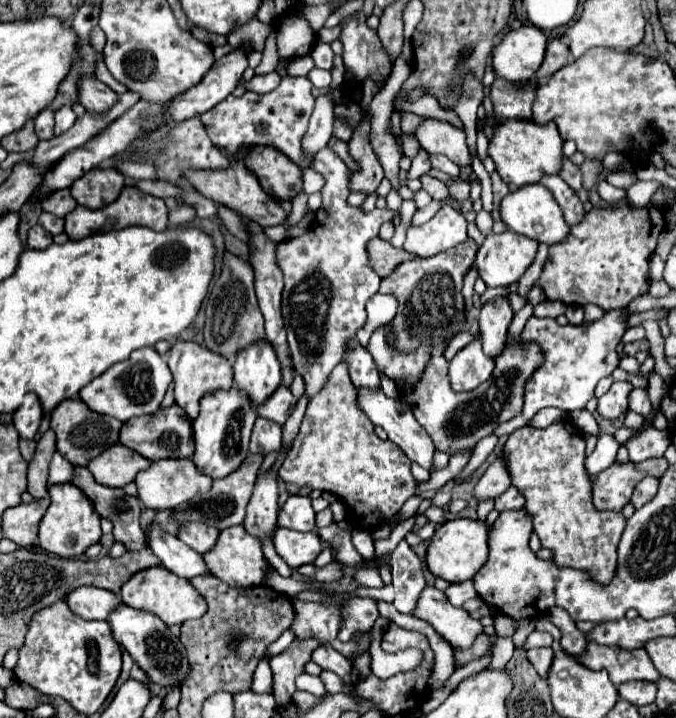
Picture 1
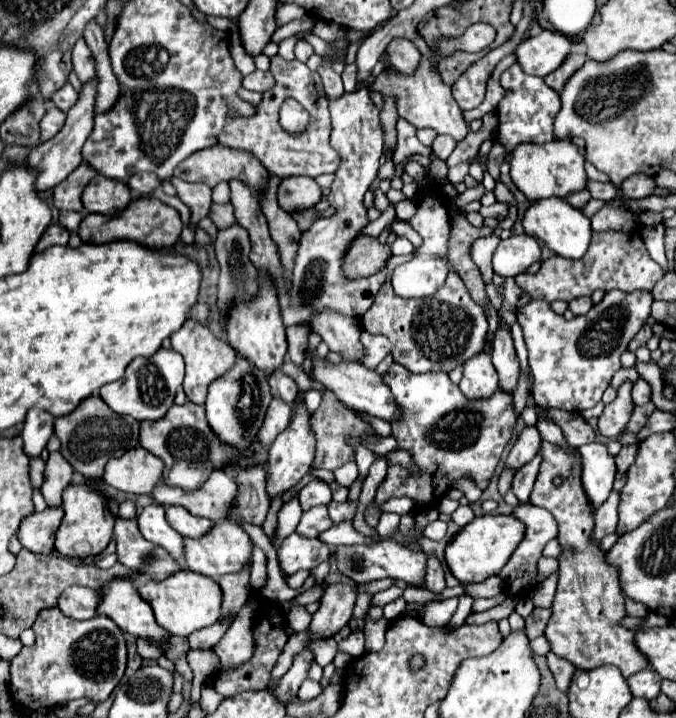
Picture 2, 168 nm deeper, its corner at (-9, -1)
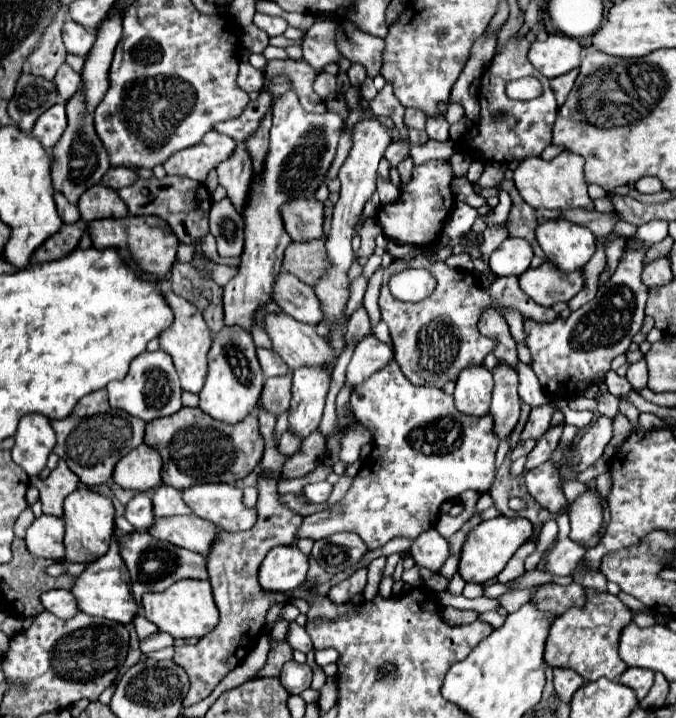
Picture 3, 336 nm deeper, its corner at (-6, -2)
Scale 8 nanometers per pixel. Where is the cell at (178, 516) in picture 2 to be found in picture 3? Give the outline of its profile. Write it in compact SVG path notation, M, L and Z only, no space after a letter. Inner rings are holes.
M164 483L158 485L154 497L154 515L156 517L170 517L170 515L190 515L190 507L182 499L182 491L174 487L166 487Z

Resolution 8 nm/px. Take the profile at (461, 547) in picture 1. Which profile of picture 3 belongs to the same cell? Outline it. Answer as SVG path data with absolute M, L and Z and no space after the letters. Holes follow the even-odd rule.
M496 517L490 521L482 521L476 529L472 529L466 537L462 559L460 559L460 575L468 583L486 583L500 575L500 571L506 567L510 557L516 553L520 545L524 545L534 533L534 525L524 517Z

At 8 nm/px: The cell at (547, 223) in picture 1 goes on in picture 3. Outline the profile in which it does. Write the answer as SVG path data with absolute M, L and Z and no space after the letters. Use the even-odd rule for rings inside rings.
M546 221L538 225L536 239L548 261L564 273L582 269L596 251L594 233L588 227L574 223Z

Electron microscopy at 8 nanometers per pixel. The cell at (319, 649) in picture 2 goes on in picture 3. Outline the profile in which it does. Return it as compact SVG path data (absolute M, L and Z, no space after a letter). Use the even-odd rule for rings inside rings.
M290 623L290 625L288 625L286 641L288 641L288 645L290 645L292 649L296 649L296 651L304 651L304 653L308 653L308 651L312 649L312 641L310 641L306 629L300 627L298 623Z

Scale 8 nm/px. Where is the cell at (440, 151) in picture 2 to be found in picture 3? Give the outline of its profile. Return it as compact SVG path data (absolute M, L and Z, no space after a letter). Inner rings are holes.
M426 119L426 133L434 141L448 141L448 123L446 119Z

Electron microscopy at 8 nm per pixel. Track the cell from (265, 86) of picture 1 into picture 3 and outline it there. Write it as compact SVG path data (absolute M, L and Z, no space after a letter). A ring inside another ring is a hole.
M240 63L240 71L238 71L238 87L246 93L252 93L252 91L260 91L262 89L262 71L254 69L250 63Z

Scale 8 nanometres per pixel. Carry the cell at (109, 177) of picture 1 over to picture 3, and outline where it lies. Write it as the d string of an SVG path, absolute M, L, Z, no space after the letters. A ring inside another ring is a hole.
M94 185L86 193L82 193L78 201L80 221L90 223L94 219L118 219L128 215L128 207L122 203L118 193L106 185Z

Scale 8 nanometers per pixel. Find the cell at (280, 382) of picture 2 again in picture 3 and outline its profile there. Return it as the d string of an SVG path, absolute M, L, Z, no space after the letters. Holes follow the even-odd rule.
M258 347L258 361L262 365L262 373L264 373L266 379L288 373L286 363L282 363L282 357L276 355L272 349L260 349Z

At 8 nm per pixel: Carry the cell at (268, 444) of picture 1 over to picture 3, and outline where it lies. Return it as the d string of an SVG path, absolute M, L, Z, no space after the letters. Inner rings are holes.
M290 375L270 377L264 383L262 405L274 415L280 415L290 407Z

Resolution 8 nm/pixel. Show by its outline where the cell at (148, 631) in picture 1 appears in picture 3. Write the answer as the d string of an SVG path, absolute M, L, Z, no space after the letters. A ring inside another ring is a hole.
M118 533L114 535L114 539L110 543L110 551L104 557L100 557L98 561L90 563L80 575L76 575L74 587L70 589L70 593L76 597L78 609L86 615L104 617L104 619L118 621L118 623L130 623L132 621L132 617L138 613L138 605L136 605L136 599L132 595L130 575L128 575L126 565L122 563L122 557L120 557Z

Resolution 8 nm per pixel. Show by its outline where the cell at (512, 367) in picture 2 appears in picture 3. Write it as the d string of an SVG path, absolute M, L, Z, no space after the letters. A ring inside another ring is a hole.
M498 363L494 371L494 393L490 415L494 419L494 435L498 441L506 441L520 417L518 375L508 365Z

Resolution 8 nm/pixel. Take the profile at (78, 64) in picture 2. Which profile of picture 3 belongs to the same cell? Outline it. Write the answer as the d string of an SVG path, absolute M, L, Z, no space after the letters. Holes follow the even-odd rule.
M68 19L62 27L62 39L64 39L68 53L84 57L86 51L90 51L90 47L94 45L94 31L88 31L86 27Z

